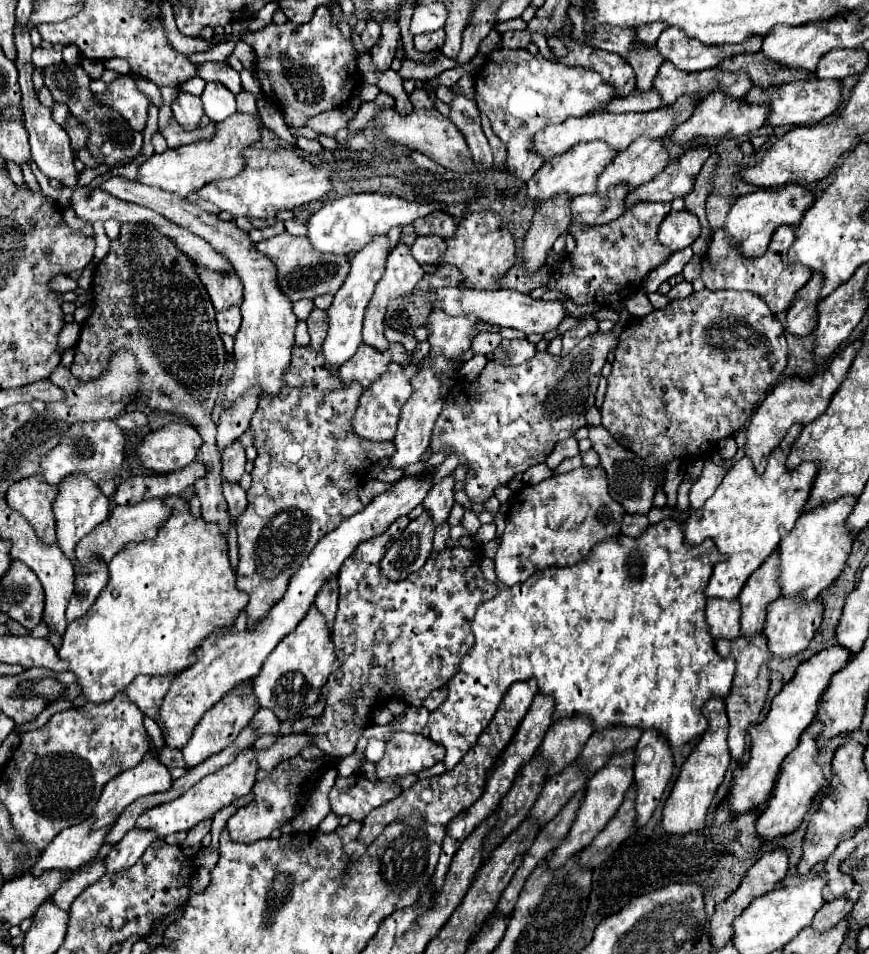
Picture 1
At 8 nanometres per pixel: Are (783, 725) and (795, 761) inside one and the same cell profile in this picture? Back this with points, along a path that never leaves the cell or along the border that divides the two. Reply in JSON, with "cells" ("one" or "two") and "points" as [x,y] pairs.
{"cells":"two","points":[[760,812],[766,807],[766,802],[774,793],[775,783],[780,775],[784,758],[798,747],[804,730],[817,719]]}

